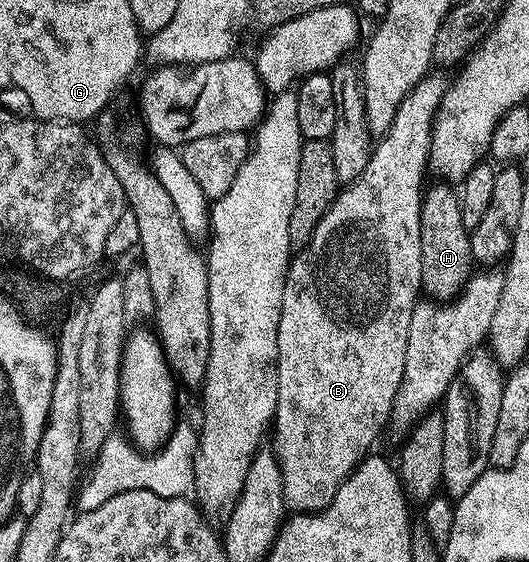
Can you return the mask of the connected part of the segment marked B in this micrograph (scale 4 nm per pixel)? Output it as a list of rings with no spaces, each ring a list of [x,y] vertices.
[[[430,72],[415,84],[415,88],[399,104],[395,112],[395,120],[391,120],[391,128],[376,139],[369,155],[367,168],[353,182],[348,183],[338,193],[336,200],[327,208],[323,220],[315,228],[311,240],[300,251],[301,254],[292,259],[287,272],[287,280],[283,288],[283,312],[279,316],[279,360],[277,361],[277,416],[272,449],[279,460],[279,468],[283,472],[283,500],[290,511],[298,514],[313,514],[316,510],[327,508],[331,500],[335,500],[335,492],[339,492],[350,472],[361,463],[361,459],[370,453],[377,433],[390,421],[393,413],[395,392],[399,392],[399,384],[403,380],[403,360],[407,360],[407,328],[411,328],[411,312],[416,308],[421,289],[421,253],[419,252],[419,220],[421,219],[421,181],[427,175],[429,145],[433,139],[433,119],[441,107],[445,91],[451,85],[450,79],[441,74]]]

